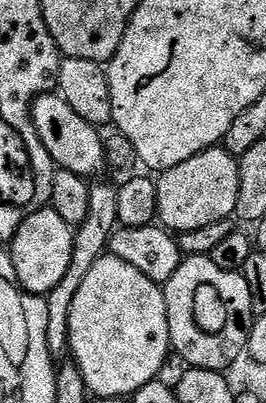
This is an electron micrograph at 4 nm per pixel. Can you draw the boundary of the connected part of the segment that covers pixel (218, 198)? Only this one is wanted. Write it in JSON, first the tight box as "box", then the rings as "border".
{"box":[157,146,241,234],"border":[[[216,146],[205,150],[201,154],[197,154],[193,158],[189,158],[185,162],[181,162],[181,166],[173,166],[168,172],[162,173],[157,180],[157,210],[159,215],[157,217],[158,223],[166,228],[172,234],[181,232],[188,232],[189,230],[201,230],[201,226],[213,226],[213,222],[221,222],[222,220],[231,220],[235,216],[235,207],[237,206],[237,194],[241,190],[241,174],[239,173],[239,162],[236,157],[227,153],[226,148]]]}

